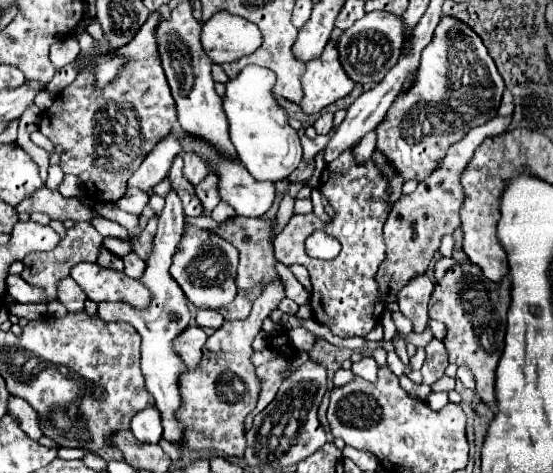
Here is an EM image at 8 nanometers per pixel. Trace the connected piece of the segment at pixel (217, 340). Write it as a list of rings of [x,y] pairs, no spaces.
[[[276,279],[264,285],[262,295],[254,301],[248,319],[226,321],[204,345],[204,357],[198,369],[188,369],[182,377],[182,409],[178,419],[186,425],[186,437],[180,447],[208,449],[226,457],[242,457],[246,449],[244,419],[256,407],[260,395],[260,379],[250,363],[252,339],[262,329],[264,317],[268,317],[278,303],[286,297],[284,281]]]

